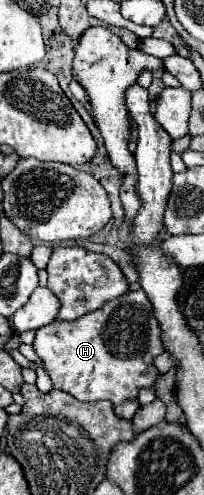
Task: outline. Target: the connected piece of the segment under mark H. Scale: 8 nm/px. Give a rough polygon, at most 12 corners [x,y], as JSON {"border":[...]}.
{"border":[[143,289],[37,329],[55,389],[121,405],[165,351]]}

